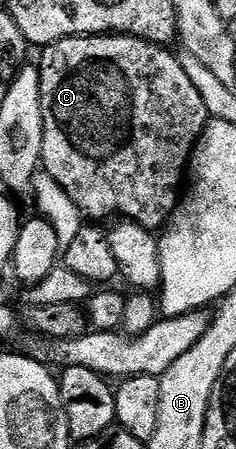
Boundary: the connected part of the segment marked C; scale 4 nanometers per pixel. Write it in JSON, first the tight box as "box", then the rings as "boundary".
{"box":[40,34,210,232],"boundary":[[[90,34],[59,40],[55,44],[44,47],[40,51],[41,62],[41,107],[43,108],[43,148],[41,149],[41,166],[44,173],[49,174],[71,196],[71,200],[89,220],[109,218],[112,214],[121,214],[122,219],[138,222],[143,228],[154,232],[160,231],[169,221],[169,217],[177,208],[179,191],[187,178],[187,167],[193,156],[193,148],[201,139],[201,133],[210,122],[207,104],[203,104],[203,96],[199,96],[195,84],[183,72],[180,57],[172,54],[164,45],[148,42],[130,34]]]}

